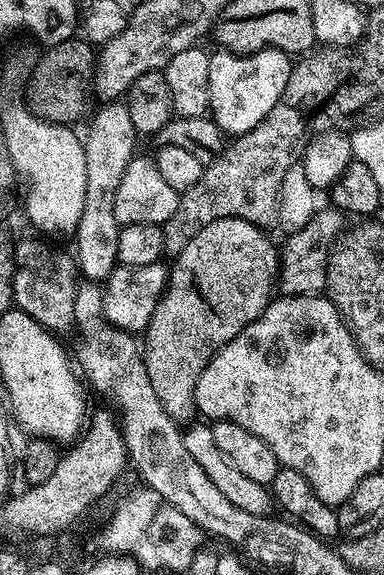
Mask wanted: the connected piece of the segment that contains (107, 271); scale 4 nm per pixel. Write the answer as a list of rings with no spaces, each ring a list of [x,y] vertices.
[[[106,102],[101,106],[103,108],[90,120],[90,129],[84,132],[87,189],[84,210],[76,233],[78,270],[90,282],[105,282],[118,264],[116,238],[120,226],[116,222],[116,190],[120,190],[124,170],[128,170],[128,162],[134,160],[136,155],[134,147],[140,143],[138,131],[132,126],[132,118],[128,114],[125,103]]]

